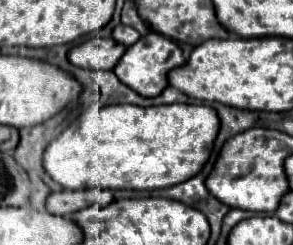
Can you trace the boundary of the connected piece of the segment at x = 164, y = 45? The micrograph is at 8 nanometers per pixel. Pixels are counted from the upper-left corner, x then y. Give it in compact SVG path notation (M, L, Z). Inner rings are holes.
M156 32L140 38L134 46L128 46L124 56L120 58L120 62L114 66L114 74L118 76L118 80L122 84L126 84L128 88L132 88L134 92L138 92L140 96L144 98L154 98L158 96L166 86L168 86L168 78L166 74L176 68L176 66L182 66L184 64L184 56L182 56L182 50L180 46L170 40L170 38L164 38Z

